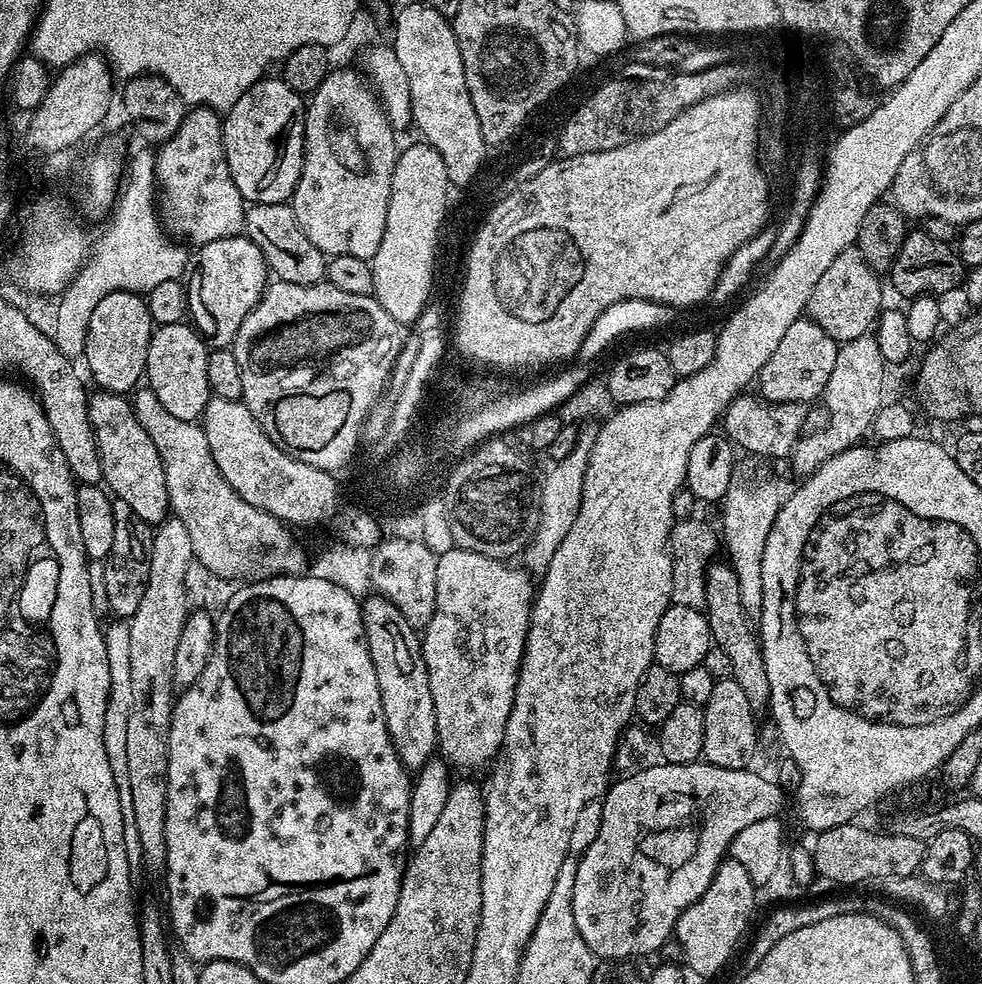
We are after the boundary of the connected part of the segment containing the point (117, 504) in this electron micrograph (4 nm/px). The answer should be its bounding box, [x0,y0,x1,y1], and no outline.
[103,499,153,618]

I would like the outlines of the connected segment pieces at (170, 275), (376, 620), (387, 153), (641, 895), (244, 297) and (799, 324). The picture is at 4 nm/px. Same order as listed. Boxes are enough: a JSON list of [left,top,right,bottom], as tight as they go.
[[50,131,190,361],[362,594,437,770],[290,66,398,261],[574,762,785,962],[186,234,270,348],[758,318,839,404]]

